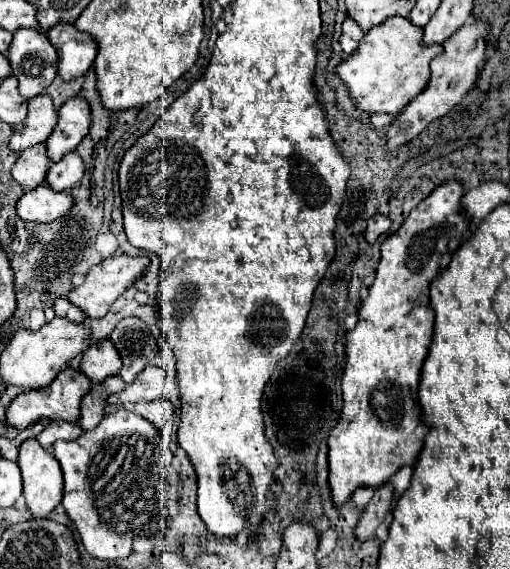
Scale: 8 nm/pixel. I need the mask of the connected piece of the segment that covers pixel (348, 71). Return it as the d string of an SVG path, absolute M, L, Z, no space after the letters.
M390 17L388 21L380 23L378 27L370 29L362 43L358 45L356 53L352 53L346 61L342 61L334 73L342 79L342 83L346 85L350 99L354 101L356 109L366 111L366 113L390 113L390 115L398 115L410 101L414 95L418 95L426 85L428 85L428 77L430 77L430 61L432 57L436 57L438 53L442 53L442 45L428 45L424 47L422 43L422 29L412 25L408 19L402 17Z

